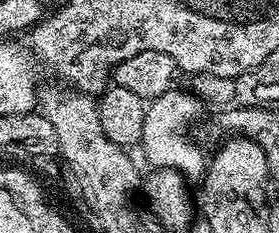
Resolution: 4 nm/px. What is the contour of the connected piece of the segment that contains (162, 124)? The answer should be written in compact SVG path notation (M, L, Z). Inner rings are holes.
M173 88L149 101L140 146L144 148L151 167L176 169L187 181L196 182L205 175L206 154L190 137L185 136L185 130L199 114L202 104L195 94L184 90Z

